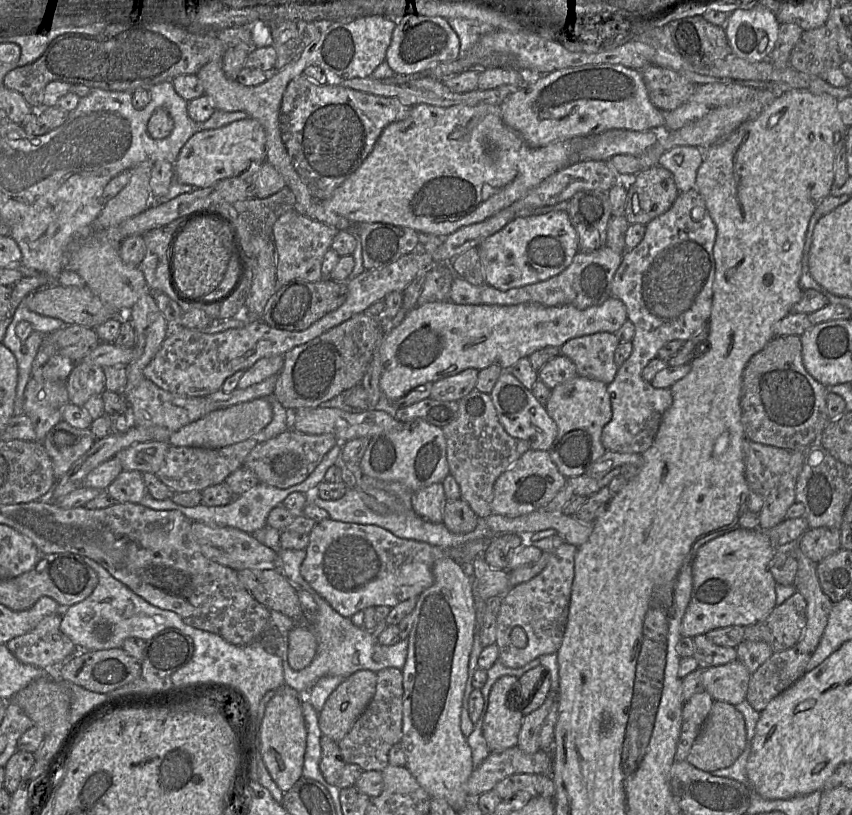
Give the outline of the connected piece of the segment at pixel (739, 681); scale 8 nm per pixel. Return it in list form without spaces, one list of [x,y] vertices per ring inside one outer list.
[[[736,659],[704,669],[701,681],[703,690],[708,692],[714,701],[736,705],[746,699],[750,677],[746,666]]]

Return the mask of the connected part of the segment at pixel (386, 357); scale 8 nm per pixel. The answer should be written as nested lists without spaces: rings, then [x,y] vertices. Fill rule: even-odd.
[[[610,296],[604,303],[597,306],[591,306],[586,309],[580,310],[572,305],[561,305],[561,306],[544,306],[535,303],[521,303],[515,305],[495,305],[495,304],[458,304],[453,301],[437,301],[426,303],[421,306],[416,306],[414,309],[410,310],[403,321],[397,326],[392,328],[389,334],[386,336],[384,343],[381,348],[381,358],[383,370],[379,380],[380,390],[389,400],[397,400],[404,396],[410,390],[416,388],[419,385],[425,384],[427,382],[435,382],[442,378],[456,375],[468,368],[475,368],[477,370],[482,370],[487,368],[492,364],[498,364],[503,369],[512,367],[519,359],[523,357],[530,356],[533,352],[538,349],[547,346],[562,346],[566,341],[571,338],[580,337],[584,335],[589,335],[597,332],[611,332],[615,333],[628,318],[627,309],[625,304],[618,298]]]

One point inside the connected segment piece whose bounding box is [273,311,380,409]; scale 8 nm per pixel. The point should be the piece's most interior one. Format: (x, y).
(314, 372)

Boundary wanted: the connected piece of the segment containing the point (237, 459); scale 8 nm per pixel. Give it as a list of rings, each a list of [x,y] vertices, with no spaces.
[[[254,436],[219,448],[176,446],[170,444],[164,460],[155,474],[166,486],[176,493],[201,492],[209,486],[223,483],[229,474],[242,466],[244,459],[257,443],[257,436]]]

